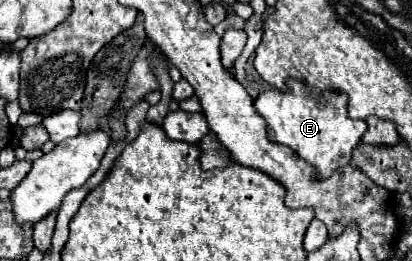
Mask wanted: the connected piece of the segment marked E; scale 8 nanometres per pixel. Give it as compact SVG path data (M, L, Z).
M288 78L286 84L290 84L292 92L266 90L254 100L256 110L266 118L268 138L290 146L302 160L316 168L320 178L328 178L336 168L350 162L352 148L366 132L366 122L348 118L348 98L342 92L324 92L314 96L308 92L306 84L296 78Z

